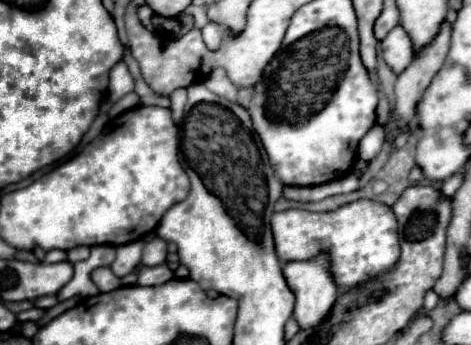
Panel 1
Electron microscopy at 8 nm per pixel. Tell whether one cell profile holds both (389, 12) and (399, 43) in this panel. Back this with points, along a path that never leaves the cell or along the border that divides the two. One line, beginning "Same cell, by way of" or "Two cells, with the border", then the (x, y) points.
Two cells, with the border (379, 44), (384, 40), (384, 37), (394, 27), (396, 27), (397, 24), (400, 24)

